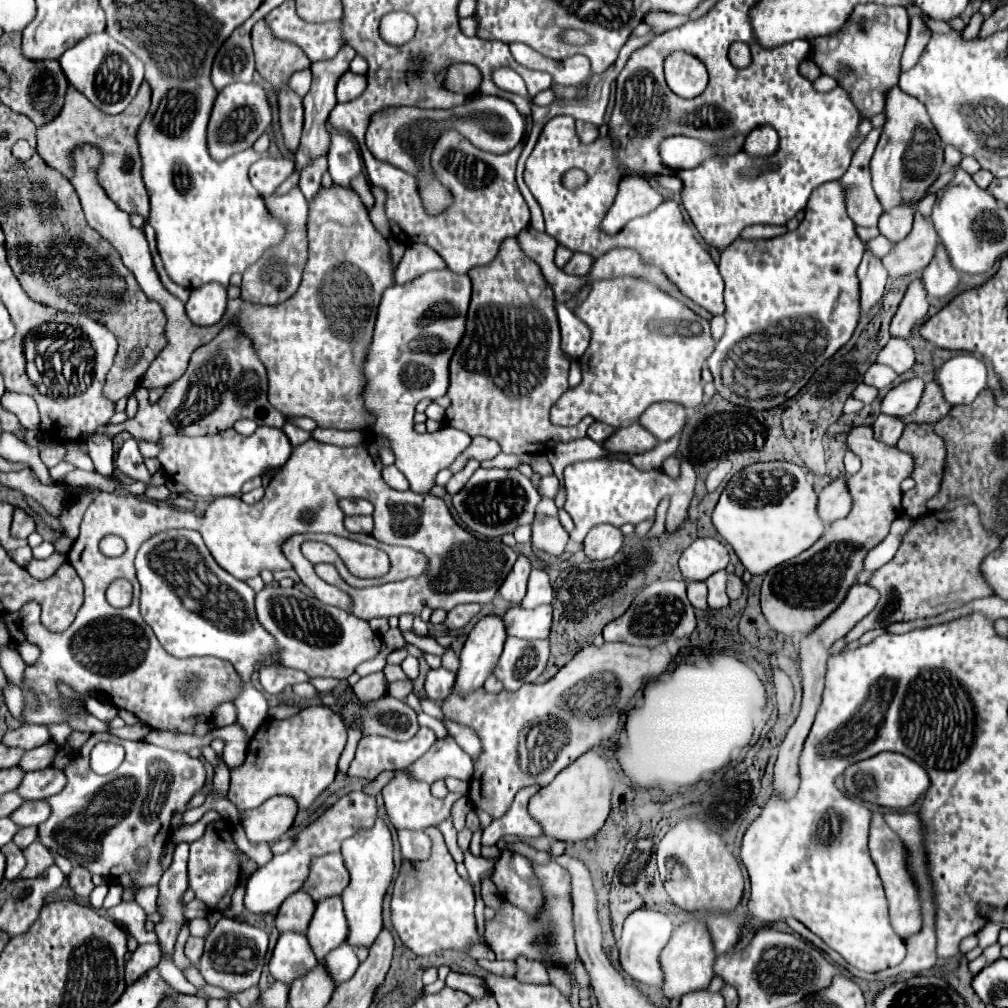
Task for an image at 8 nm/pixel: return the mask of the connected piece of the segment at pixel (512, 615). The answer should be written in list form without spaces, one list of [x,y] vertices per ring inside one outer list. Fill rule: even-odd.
[[[514,605],[504,617],[506,635],[520,637],[520,639],[546,639],[552,623],[552,607],[536,607],[532,611]]]

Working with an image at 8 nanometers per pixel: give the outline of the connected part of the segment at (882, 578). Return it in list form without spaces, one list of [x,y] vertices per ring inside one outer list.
[[[976,505],[956,507],[954,511],[932,511],[922,519],[916,519],[894,559],[880,567],[868,581],[868,585],[880,591],[880,601],[876,611],[868,613],[854,625],[854,629],[846,635],[848,641],[888,623],[932,617],[948,609],[962,607],[972,599],[994,595],[980,571],[980,563],[988,557],[988,553],[996,551],[1000,543],[1002,537],[984,527],[980,521]]]

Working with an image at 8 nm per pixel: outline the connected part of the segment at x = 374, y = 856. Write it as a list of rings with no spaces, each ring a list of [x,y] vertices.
[[[376,817],[376,823],[370,829],[356,831],[356,835],[342,843],[342,857],[350,871],[350,885],[342,893],[344,913],[350,925],[348,943],[354,947],[358,945],[370,947],[376,941],[378,933],[382,931],[382,899],[392,881],[394,871],[392,833],[386,827],[386,823],[380,817]]]

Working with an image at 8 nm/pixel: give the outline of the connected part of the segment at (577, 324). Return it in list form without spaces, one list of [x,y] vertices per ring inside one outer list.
[[[556,303],[556,315],[562,331],[562,351],[572,359],[580,359],[588,349],[590,341],[588,327],[564,303]]]

